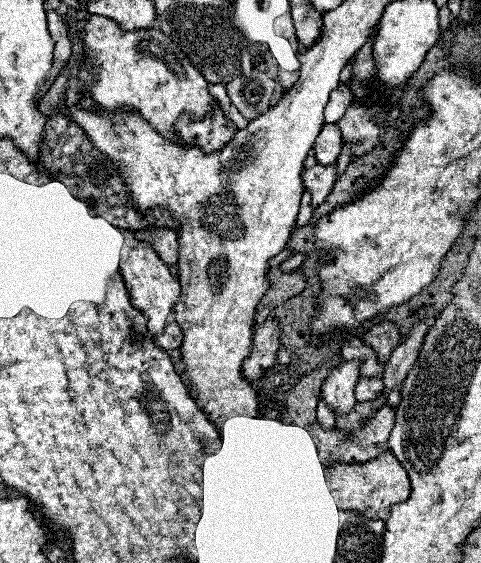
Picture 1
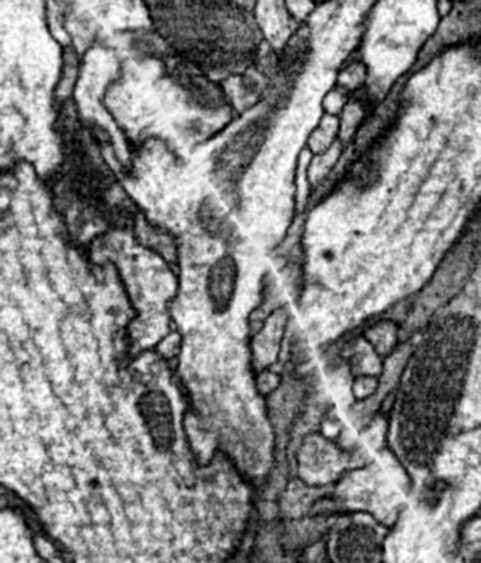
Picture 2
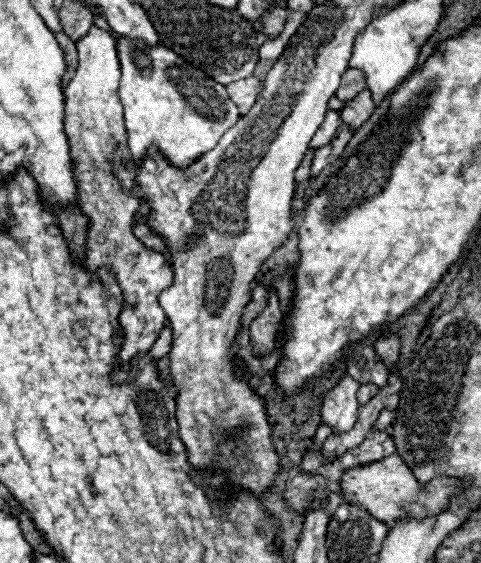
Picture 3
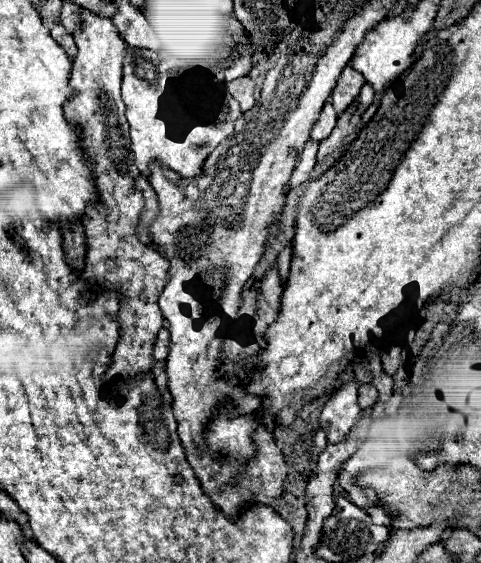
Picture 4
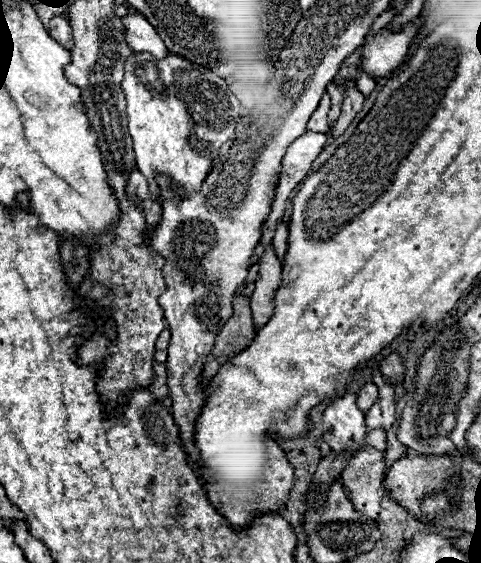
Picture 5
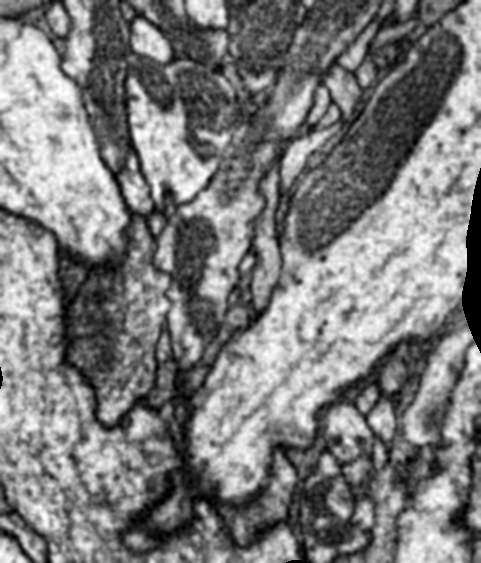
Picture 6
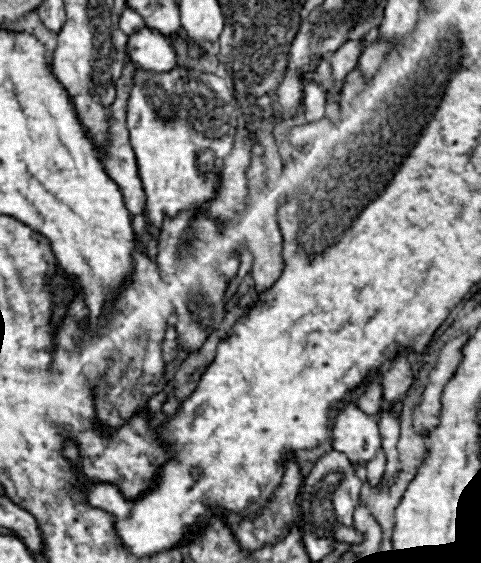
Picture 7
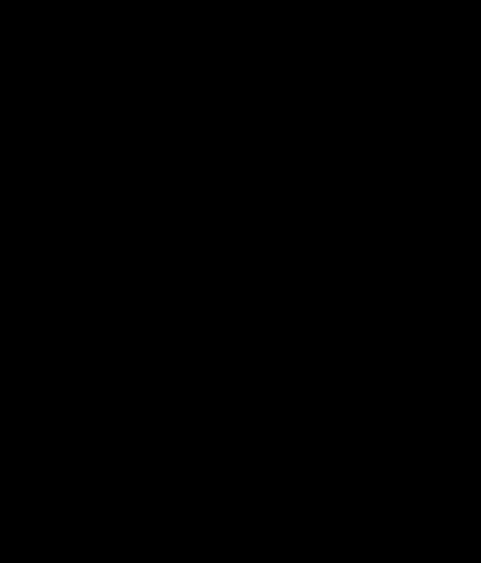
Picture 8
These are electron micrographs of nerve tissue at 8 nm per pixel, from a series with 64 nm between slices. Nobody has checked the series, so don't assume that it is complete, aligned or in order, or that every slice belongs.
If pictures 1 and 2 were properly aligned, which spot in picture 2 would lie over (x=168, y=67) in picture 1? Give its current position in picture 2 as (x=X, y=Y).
(x=164, y=63)

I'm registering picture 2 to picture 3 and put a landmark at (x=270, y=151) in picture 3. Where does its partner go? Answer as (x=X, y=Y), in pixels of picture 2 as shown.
(x=267, y=147)

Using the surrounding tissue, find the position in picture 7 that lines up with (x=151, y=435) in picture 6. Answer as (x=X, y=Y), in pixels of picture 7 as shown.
(x=155, y=431)

